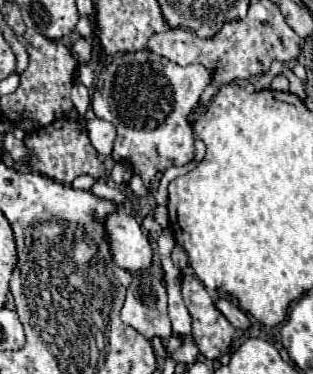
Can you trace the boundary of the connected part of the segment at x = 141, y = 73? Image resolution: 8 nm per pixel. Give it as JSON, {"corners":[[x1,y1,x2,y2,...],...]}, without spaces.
{"corners":[[150,50,118,54,100,72,92,94,96,118,116,126,112,160,128,164,148,190,158,172,164,172,170,166,188,164,194,158,194,134,188,116,210,80,210,72,202,64,182,68]]}

